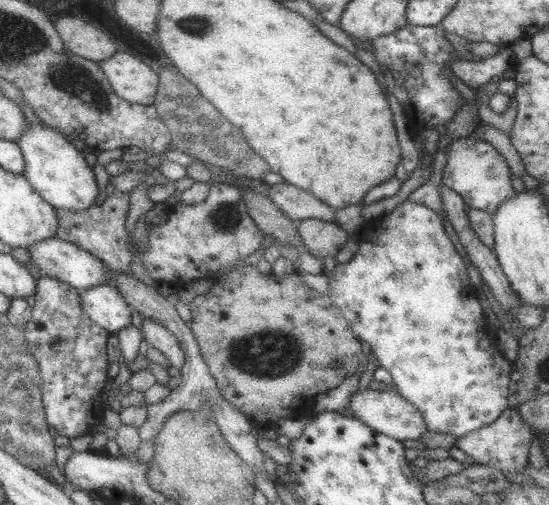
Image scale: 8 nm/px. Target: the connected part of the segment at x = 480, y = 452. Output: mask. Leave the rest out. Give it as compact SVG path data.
M507 408L501 411L495 421L456 438L453 446L469 455L477 465L487 465L487 467L499 469L501 472L527 475L529 466L527 457L531 441L533 441L533 437L530 429L526 423L521 421L517 409Z

